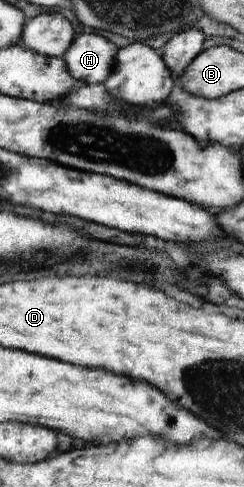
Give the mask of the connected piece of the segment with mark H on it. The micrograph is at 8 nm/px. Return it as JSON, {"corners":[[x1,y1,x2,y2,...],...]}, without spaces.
{"corners":[[78,34,62,58,78,83,103,84,111,74,119,49,99,34]]}

